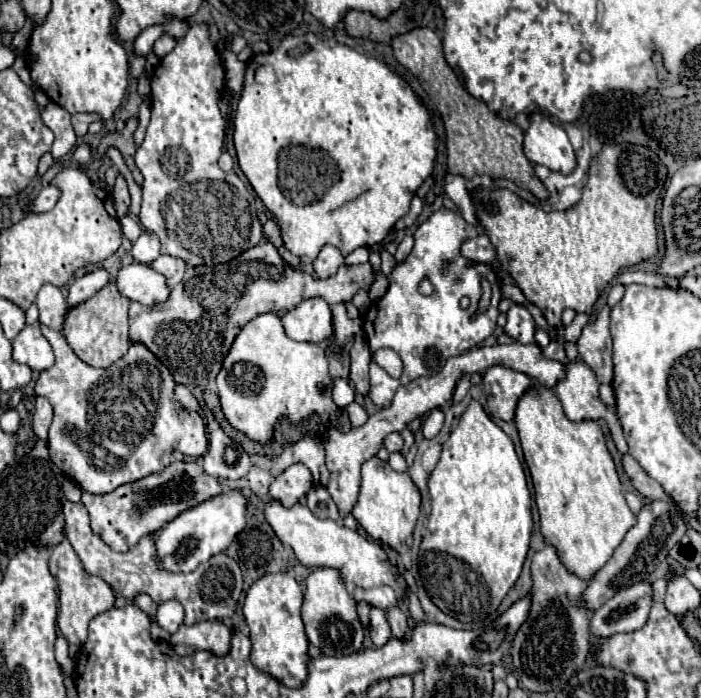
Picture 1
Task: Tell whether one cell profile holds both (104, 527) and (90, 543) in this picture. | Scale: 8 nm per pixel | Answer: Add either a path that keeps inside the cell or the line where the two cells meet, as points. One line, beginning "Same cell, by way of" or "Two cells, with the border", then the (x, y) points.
Two cells, with the border (81, 503), (85, 504), (85, 509), (88, 511), (92, 532), (100, 536), (116, 552), (126, 553), (134, 548), (144, 536), (154, 535)

